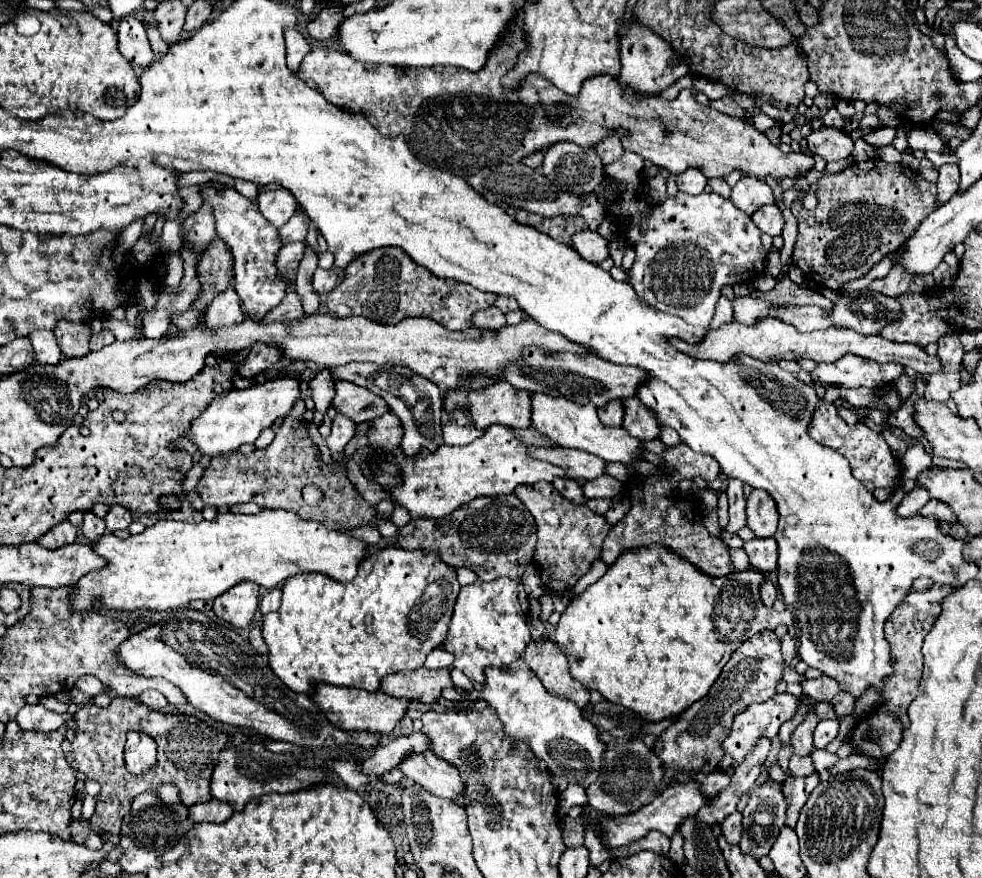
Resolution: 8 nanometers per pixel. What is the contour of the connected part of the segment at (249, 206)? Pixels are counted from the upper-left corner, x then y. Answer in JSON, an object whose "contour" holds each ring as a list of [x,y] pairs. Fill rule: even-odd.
{"contour":[[[206,181],[200,183],[200,195],[212,205],[218,237],[230,247],[234,255],[234,289],[240,295],[248,317],[252,321],[260,321],[272,307],[276,307],[276,303],[280,303],[280,297],[284,297],[286,281],[278,275],[274,265],[276,253],[282,247],[278,241],[278,231],[276,227],[268,225],[268,221],[264,221],[256,201],[246,199],[236,189],[226,185],[224,189],[218,189],[212,181]]]}

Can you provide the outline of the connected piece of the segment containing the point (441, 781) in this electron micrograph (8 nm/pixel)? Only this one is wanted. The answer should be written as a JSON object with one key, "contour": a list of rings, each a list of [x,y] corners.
{"contour":[[[414,751],[412,755],[406,755],[396,765],[396,769],[400,769],[406,777],[414,779],[436,797],[456,799],[464,789],[464,781],[456,771],[456,767],[436,757],[432,751],[422,751],[422,753]]]}

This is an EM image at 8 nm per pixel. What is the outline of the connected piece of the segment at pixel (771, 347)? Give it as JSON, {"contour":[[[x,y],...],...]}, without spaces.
{"contour":[[[776,317],[758,319],[754,325],[730,321],[730,323],[720,325],[718,329],[710,329],[700,343],[690,345],[690,343],[684,343],[680,339],[672,339],[672,345],[678,347],[680,351],[686,351],[686,353],[696,355],[700,359],[714,359],[714,361],[730,361],[730,359],[738,359],[738,355],[750,355],[750,357],[760,359],[764,363],[778,363],[782,359],[790,359],[790,361],[814,359],[818,363],[832,363],[846,353],[854,353],[854,355],[874,359],[880,363],[896,361],[904,367],[914,369],[920,375],[936,375],[942,371],[940,359],[928,355],[922,347],[918,347],[914,343],[896,343],[896,341],[884,339],[882,335],[868,337],[868,335],[860,335],[858,331],[854,331],[850,327],[832,327],[826,331],[802,333],[794,325],[788,325]]]}

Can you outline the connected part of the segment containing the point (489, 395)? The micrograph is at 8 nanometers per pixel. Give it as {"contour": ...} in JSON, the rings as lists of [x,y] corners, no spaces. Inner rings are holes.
{"contour":[[[496,379],[494,383],[482,387],[482,389],[448,389],[442,397],[442,407],[448,415],[452,415],[456,409],[472,417],[474,425],[480,429],[486,429],[494,423],[508,425],[514,429],[528,429],[530,427],[530,393],[518,391],[512,385],[508,385],[504,379]]]}

